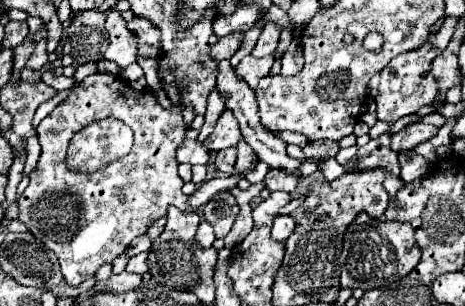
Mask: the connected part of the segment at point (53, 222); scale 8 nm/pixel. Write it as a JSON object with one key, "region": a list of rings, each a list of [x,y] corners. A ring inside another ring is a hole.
{"region":[[[95,73],[85,77],[71,95],[61,101],[37,127],[37,137],[41,143],[41,157],[37,167],[29,173],[29,187],[19,195],[19,219],[27,225],[27,229],[43,241],[59,259],[61,275],[67,285],[81,285],[85,279],[93,277],[95,271],[111,263],[117,255],[121,255],[135,237],[143,235],[159,217],[165,215],[169,205],[175,205],[179,209],[187,209],[187,195],[181,191],[183,179],[179,177],[175,149],[183,141],[185,123],[181,117],[181,107],[175,105],[173,109],[163,109],[155,95],[145,91],[131,89],[123,79],[109,75],[109,73]],[[112,117],[129,125],[135,133],[135,143],[121,161],[115,161],[113,165],[107,165],[105,169],[99,169],[97,173],[69,173],[65,167],[65,153],[71,137],[83,129],[85,125]]]}

